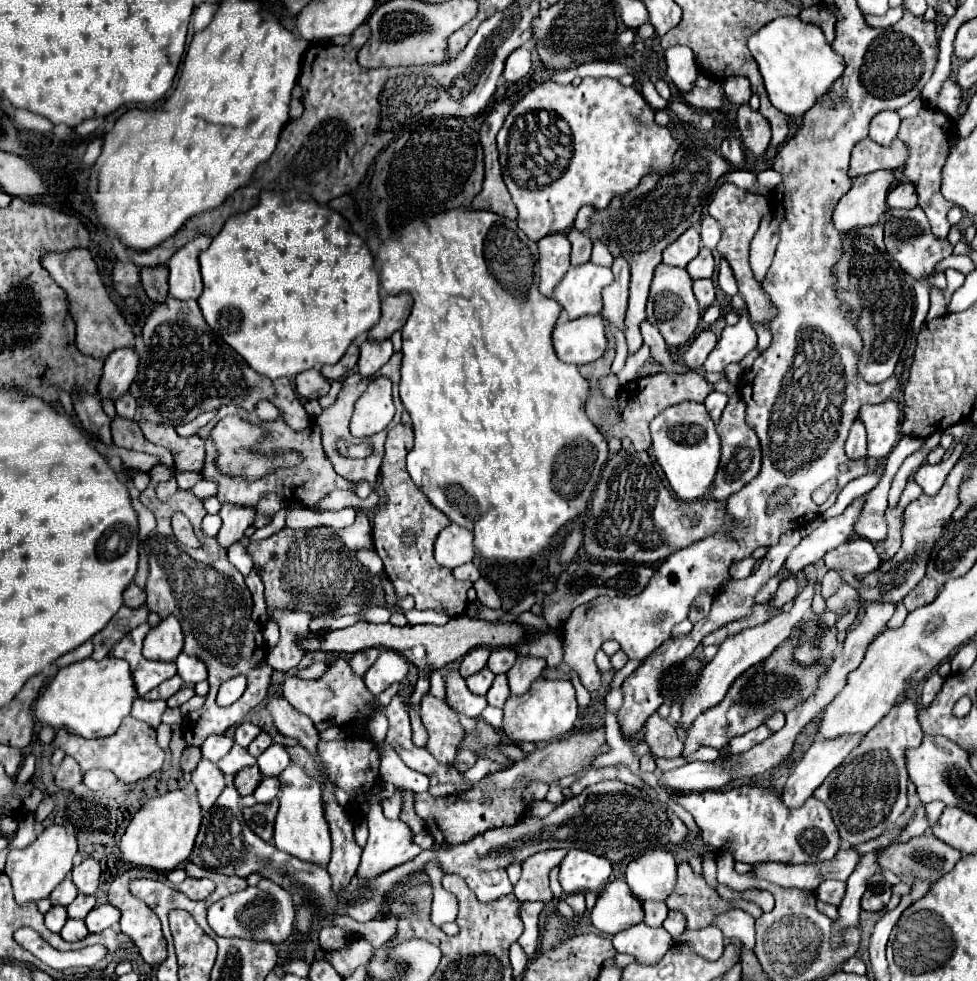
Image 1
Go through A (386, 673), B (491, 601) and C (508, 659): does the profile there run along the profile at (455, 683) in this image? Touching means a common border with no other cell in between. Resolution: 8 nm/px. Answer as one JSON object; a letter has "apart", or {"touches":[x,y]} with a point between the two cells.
{"A":"apart","B":"apart","C":"apart"}

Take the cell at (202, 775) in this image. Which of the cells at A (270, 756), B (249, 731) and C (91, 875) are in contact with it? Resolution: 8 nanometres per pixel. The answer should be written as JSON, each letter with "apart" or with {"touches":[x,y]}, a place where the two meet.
{"A":"apart","B":"apart","C":"apart"}

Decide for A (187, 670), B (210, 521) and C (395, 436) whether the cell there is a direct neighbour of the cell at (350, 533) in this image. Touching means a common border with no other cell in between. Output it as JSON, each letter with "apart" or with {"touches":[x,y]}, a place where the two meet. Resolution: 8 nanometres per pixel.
{"A":"apart","B":"apart","C":{"touches":[371,535]}}

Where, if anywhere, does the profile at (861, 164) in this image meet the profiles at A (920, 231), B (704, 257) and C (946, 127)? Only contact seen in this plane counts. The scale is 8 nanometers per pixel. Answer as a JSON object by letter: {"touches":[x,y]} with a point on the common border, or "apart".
{"A":"apart","B":"apart","C":{"touches":[906,151]}}

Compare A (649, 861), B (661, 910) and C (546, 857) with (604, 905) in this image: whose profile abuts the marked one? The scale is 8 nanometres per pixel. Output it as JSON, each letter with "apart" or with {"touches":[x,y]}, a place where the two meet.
{"A":{"touches":[631,890]},"B":{"touches":[642,911]},"C":"apart"}

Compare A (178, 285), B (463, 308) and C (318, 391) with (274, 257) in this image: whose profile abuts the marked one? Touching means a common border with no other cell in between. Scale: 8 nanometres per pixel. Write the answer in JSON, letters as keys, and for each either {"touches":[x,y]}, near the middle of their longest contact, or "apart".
{"A":{"touches":[200,269]},"B":{"touches":[378,274]},"C":{"touches":[305,371]}}

